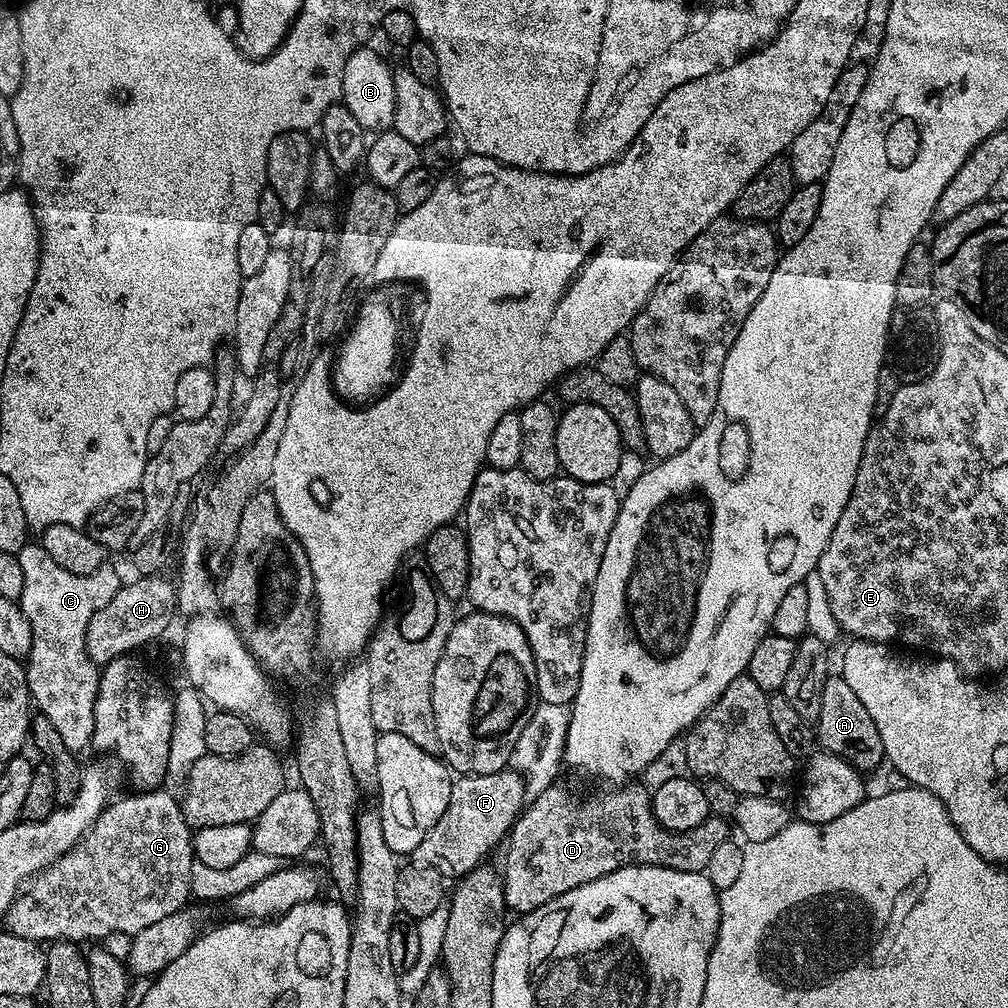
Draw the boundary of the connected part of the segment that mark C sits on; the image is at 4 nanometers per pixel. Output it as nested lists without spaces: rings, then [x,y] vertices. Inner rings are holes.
[[[29,542],[18,553],[25,581],[19,598],[20,609],[30,622],[32,649],[26,657],[28,695],[39,715],[50,718],[54,730],[70,751],[80,754],[91,745],[94,734],[94,706],[100,689],[101,669],[88,657],[86,630],[90,618],[118,594],[122,579],[111,566],[89,576],[62,570],[39,543]]]

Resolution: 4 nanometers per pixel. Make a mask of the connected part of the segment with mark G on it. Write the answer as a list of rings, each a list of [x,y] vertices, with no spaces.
[[[140,790],[132,794],[136,796],[113,799],[91,830],[63,858],[55,860],[35,877],[27,891],[16,897],[8,909],[7,931],[37,942],[100,942],[103,936],[116,936],[119,932],[125,932],[125,937],[131,938],[166,915],[183,909],[190,900],[192,890],[190,874],[194,859],[194,832],[184,820],[181,801],[164,791]]]

